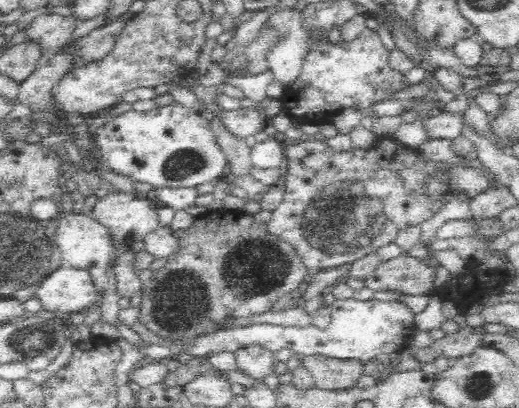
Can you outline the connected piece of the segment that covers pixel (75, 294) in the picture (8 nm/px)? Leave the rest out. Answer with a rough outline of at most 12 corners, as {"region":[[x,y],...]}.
{"region":[[61,265],[36,297],[66,317],[95,309],[101,291],[88,269]]}

